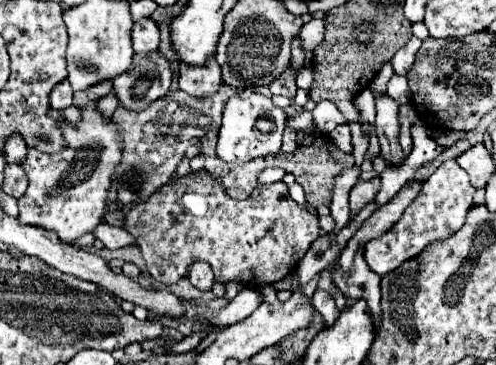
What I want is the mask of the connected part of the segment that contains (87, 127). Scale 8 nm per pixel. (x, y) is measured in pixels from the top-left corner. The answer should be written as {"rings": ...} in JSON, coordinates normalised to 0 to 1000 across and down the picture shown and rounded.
{"rings":[[[181,277],[165,299],[165,337],[145,348],[137,332],[117,332],[129,353],[137,408],[97,425],[77,408],[56,408],[56,436],[44,447],[60,501],[44,545],[36,551],[36,605],[48,616],[85,622],[109,633],[125,666],[145,671],[157,649],[185,638],[206,611],[214,578],[214,540],[226,507],[234,452],[242,447],[242,370],[230,359],[230,337],[210,332],[194,304],[194,277]]]}

